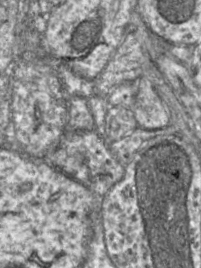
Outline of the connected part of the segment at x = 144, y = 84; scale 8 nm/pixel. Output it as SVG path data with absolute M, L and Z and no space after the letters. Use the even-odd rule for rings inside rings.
M144 75L139 78L137 83L138 90L132 111L138 127L154 130L169 125L169 112L152 83Z

